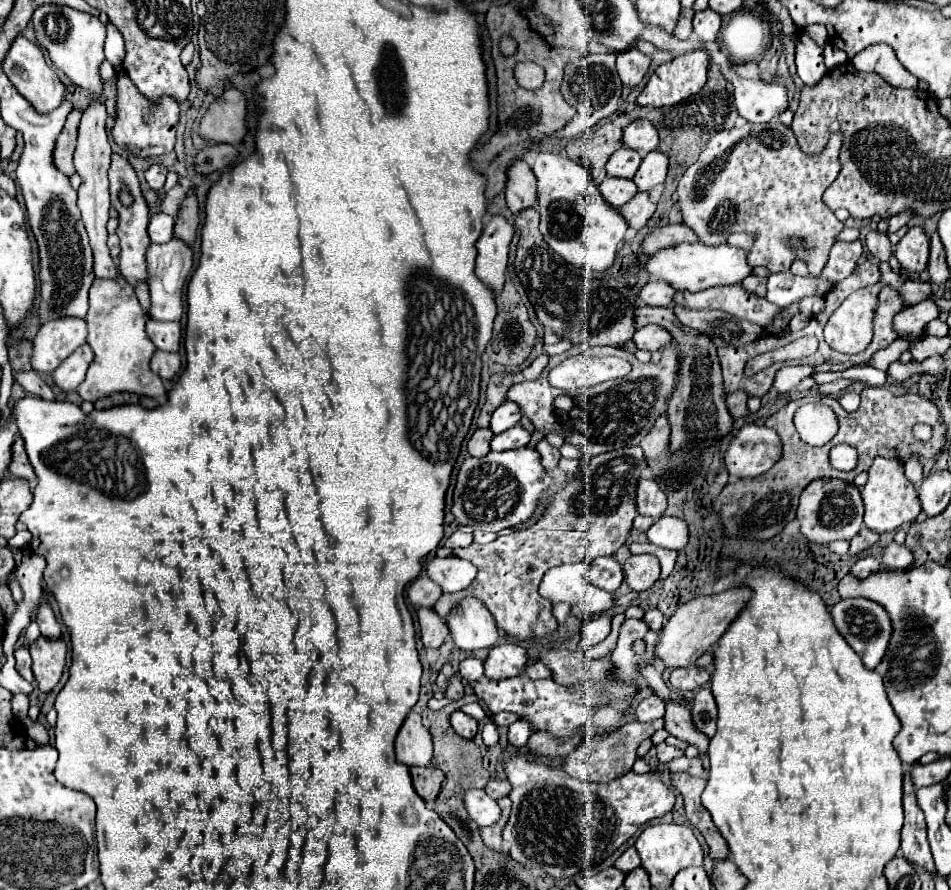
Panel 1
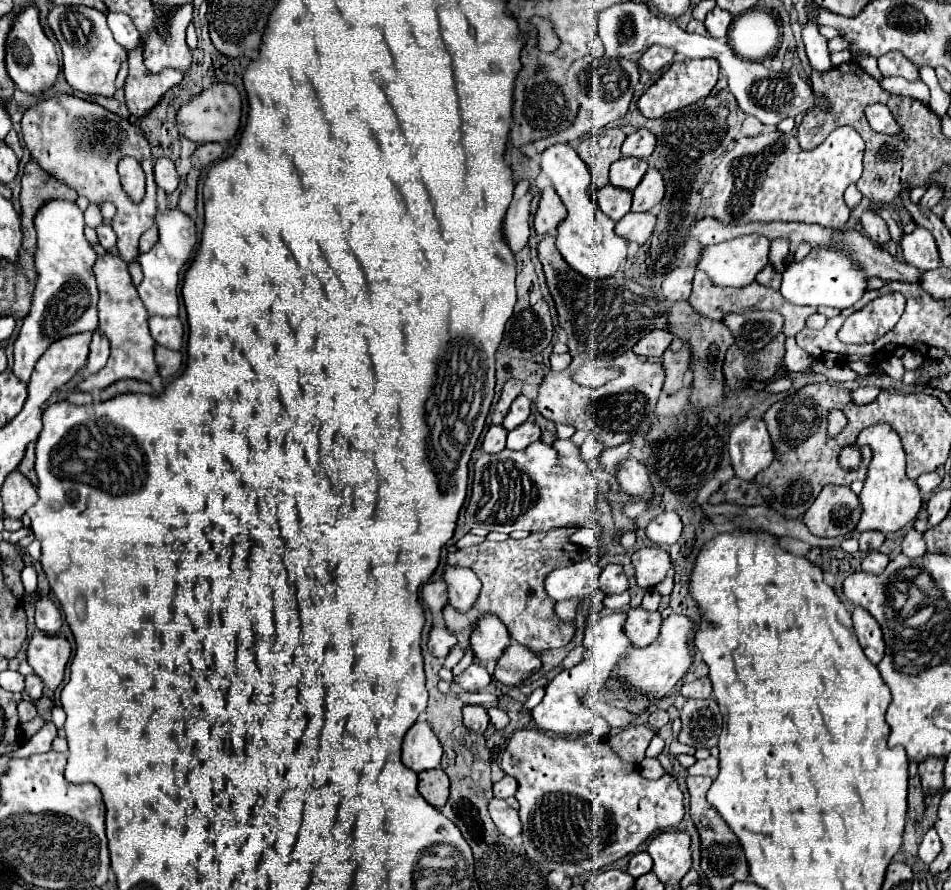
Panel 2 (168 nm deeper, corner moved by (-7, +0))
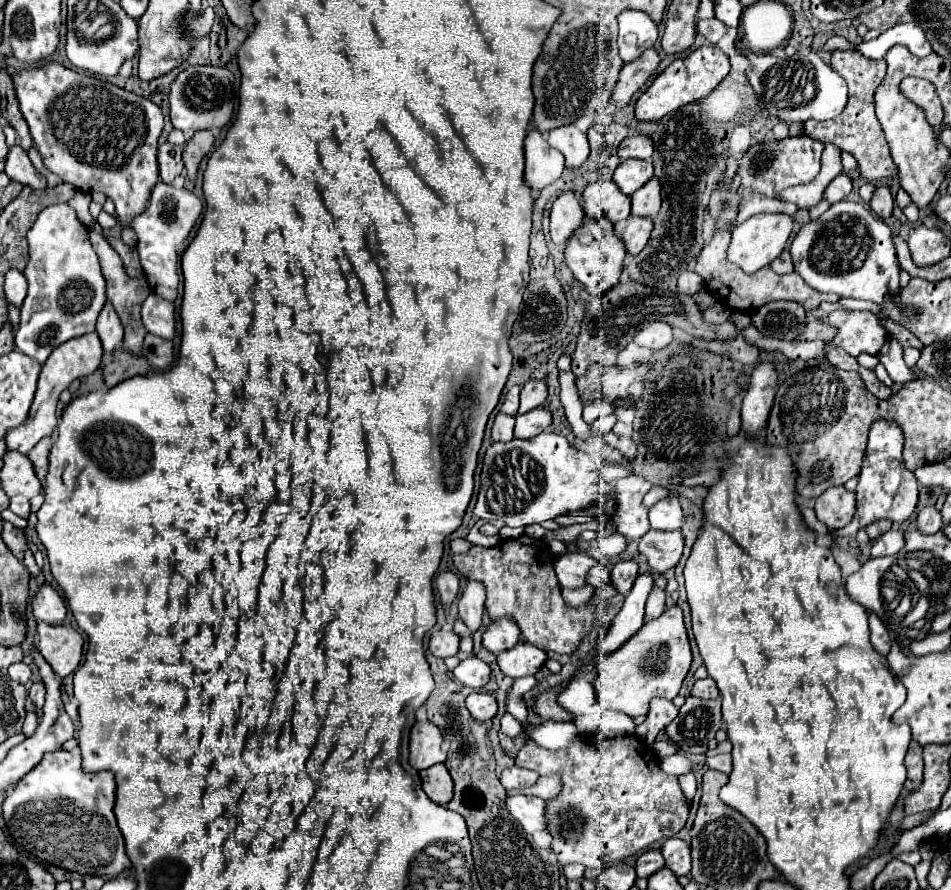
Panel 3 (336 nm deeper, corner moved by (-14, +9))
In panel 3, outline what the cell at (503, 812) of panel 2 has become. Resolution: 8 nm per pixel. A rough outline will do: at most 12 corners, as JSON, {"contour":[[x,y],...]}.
{"contour":[[508,796],[508,812],[528,834],[546,828],[546,802]]}

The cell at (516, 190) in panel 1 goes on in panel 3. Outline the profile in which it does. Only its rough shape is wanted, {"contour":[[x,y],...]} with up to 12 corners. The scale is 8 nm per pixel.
{"contour":[[560,192],[550,210],[550,238],[560,244],[582,224],[572,192]]}

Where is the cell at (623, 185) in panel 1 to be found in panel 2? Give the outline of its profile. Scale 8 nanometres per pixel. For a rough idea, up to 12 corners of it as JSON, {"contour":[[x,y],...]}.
{"contour":[[605,185],[597,189],[599,209],[613,221],[629,213],[631,193]]}

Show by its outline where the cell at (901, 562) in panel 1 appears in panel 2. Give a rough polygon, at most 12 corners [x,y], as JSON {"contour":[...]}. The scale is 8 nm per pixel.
{"contour":[[909,529],[903,553],[911,559],[923,555],[923,533]]}

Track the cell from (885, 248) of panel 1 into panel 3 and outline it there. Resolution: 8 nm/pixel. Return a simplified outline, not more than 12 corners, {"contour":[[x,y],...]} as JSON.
{"contour":[[878,186],[870,200],[872,212],[886,220],[892,216],[892,194]]}

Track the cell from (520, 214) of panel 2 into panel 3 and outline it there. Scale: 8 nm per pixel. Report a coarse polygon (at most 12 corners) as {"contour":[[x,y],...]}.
{"contour":[[526,134],[526,186],[536,198],[560,178],[564,158],[546,134]]}

